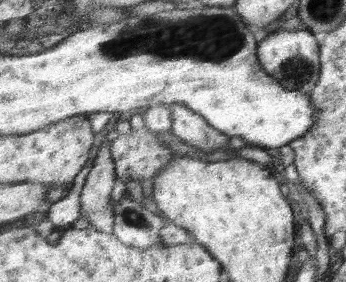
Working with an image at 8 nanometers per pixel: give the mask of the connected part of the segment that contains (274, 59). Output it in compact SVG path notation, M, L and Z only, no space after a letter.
M309 29L281 31L269 35L260 43L259 59L263 67L291 91L312 93L322 79L322 45L318 37Z

